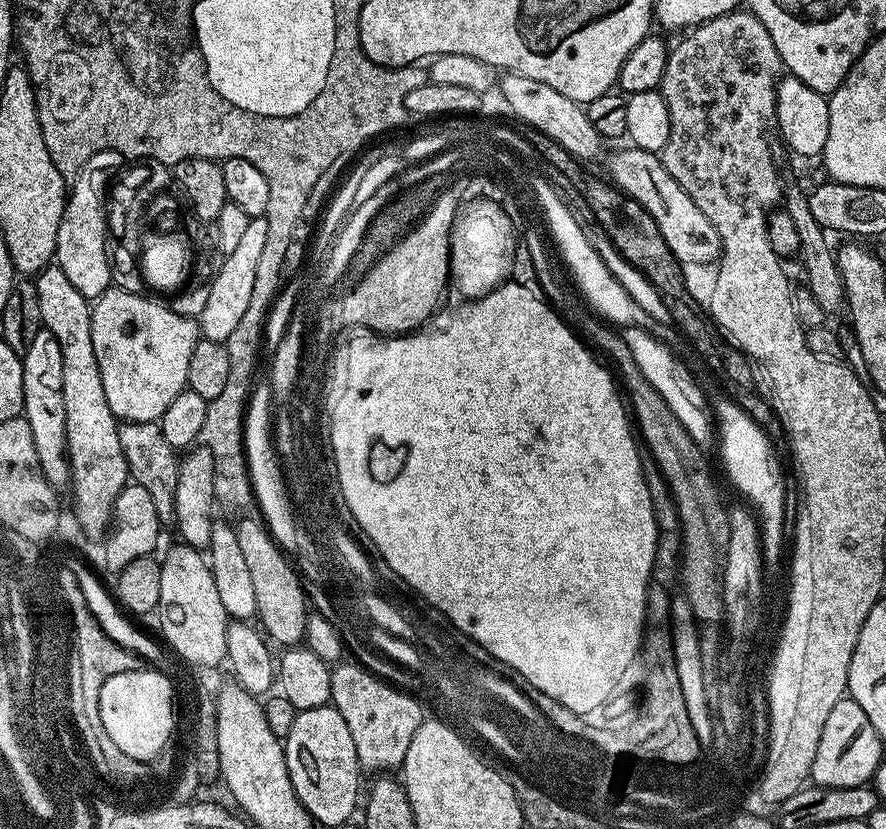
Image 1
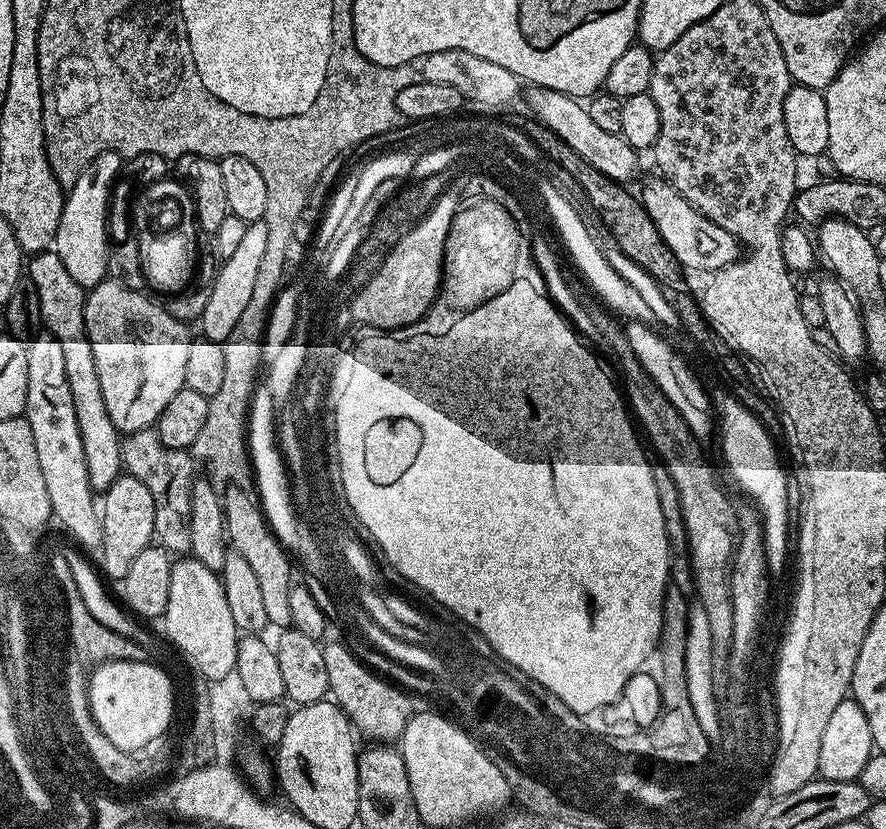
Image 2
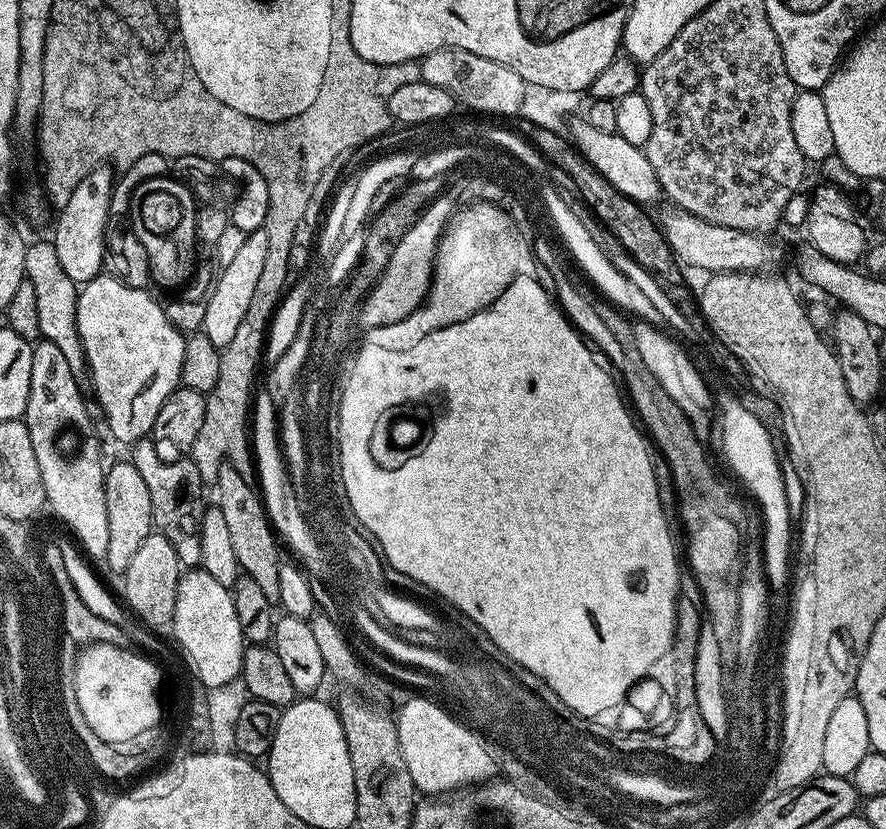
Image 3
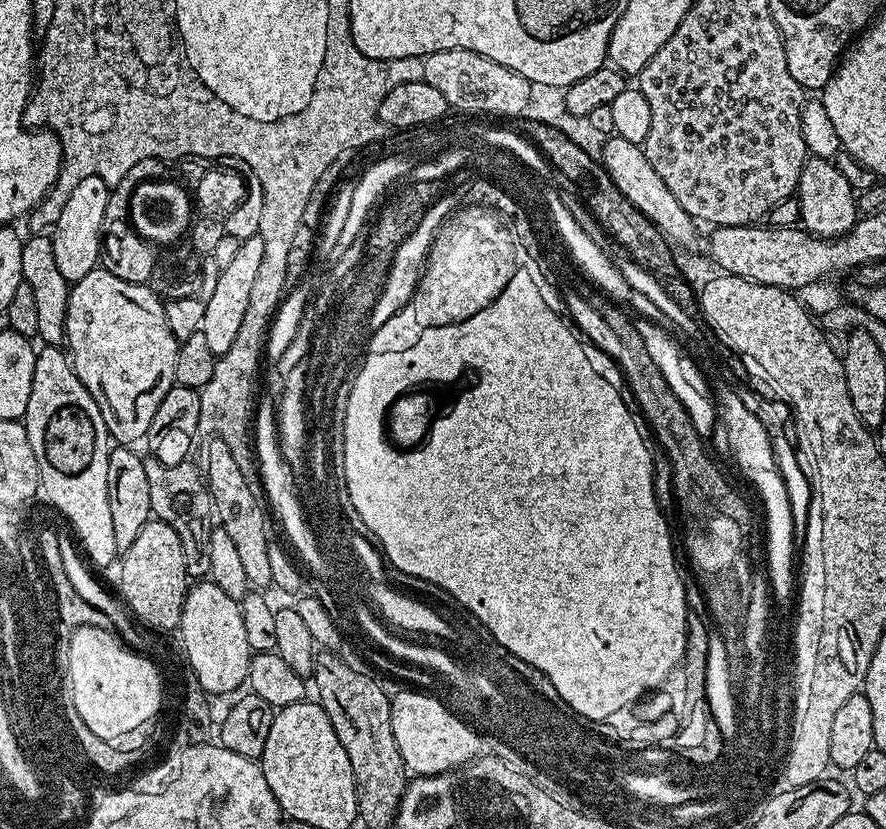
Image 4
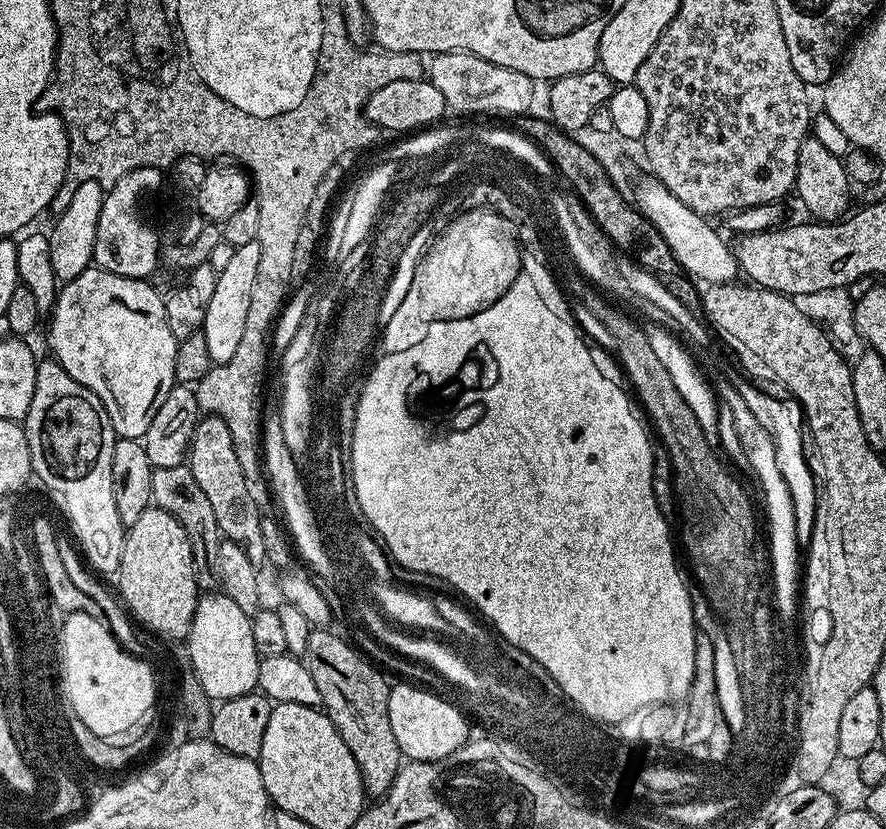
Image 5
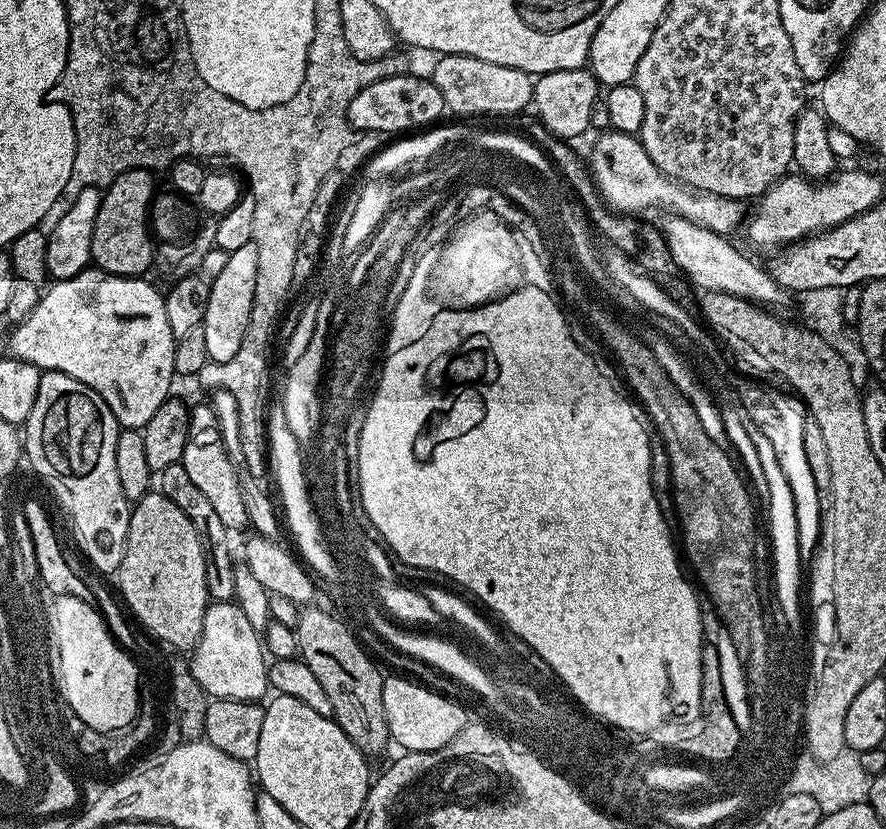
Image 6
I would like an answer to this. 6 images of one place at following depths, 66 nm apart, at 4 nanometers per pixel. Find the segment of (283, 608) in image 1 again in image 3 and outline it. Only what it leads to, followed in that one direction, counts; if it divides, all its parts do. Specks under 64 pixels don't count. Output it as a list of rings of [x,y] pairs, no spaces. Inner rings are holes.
[[[227,462],[221,464],[216,479],[215,507],[220,508],[226,518],[227,529],[234,546],[234,558],[239,564],[243,575],[254,578],[258,586],[266,593],[266,598],[273,602],[279,601],[278,570],[282,563],[280,552],[276,549],[277,533],[270,523],[261,493],[238,470],[234,470]]]

